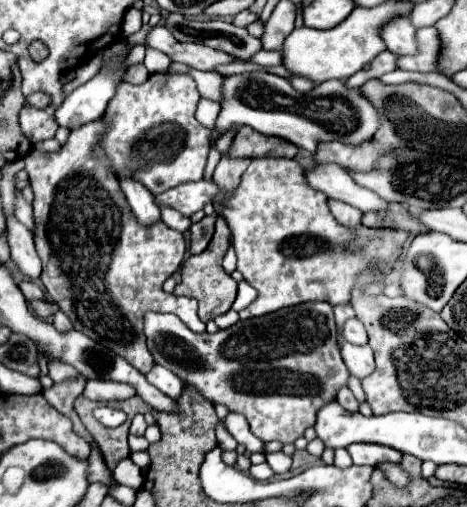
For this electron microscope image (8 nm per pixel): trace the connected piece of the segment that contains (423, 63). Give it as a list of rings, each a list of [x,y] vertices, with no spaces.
[[[433,26],[417,30],[417,54],[399,56],[397,68],[401,70],[417,70],[417,72],[439,72],[437,70],[437,52],[439,52],[439,36]]]

